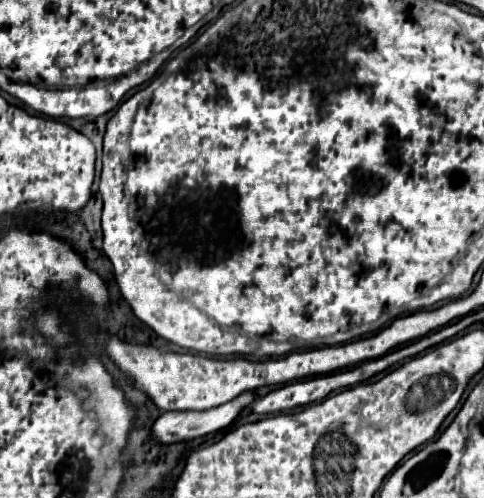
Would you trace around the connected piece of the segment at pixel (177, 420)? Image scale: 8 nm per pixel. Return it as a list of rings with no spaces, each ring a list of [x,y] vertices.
[[[244,392],[228,404],[210,408],[210,410],[182,410],[182,412],[164,412],[154,428],[152,438],[162,444],[174,444],[206,436],[210,432],[222,430],[232,424],[232,420],[252,404],[254,392]]]

